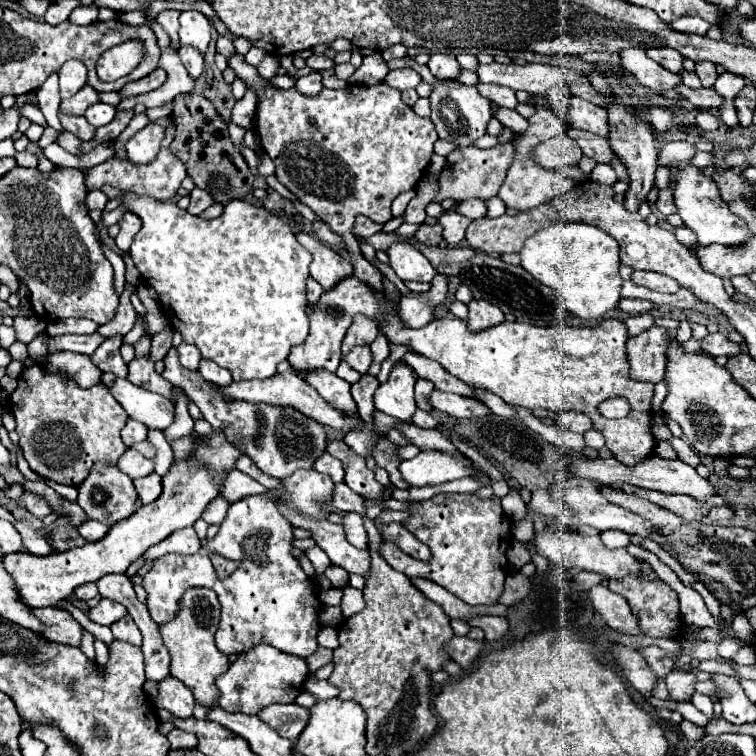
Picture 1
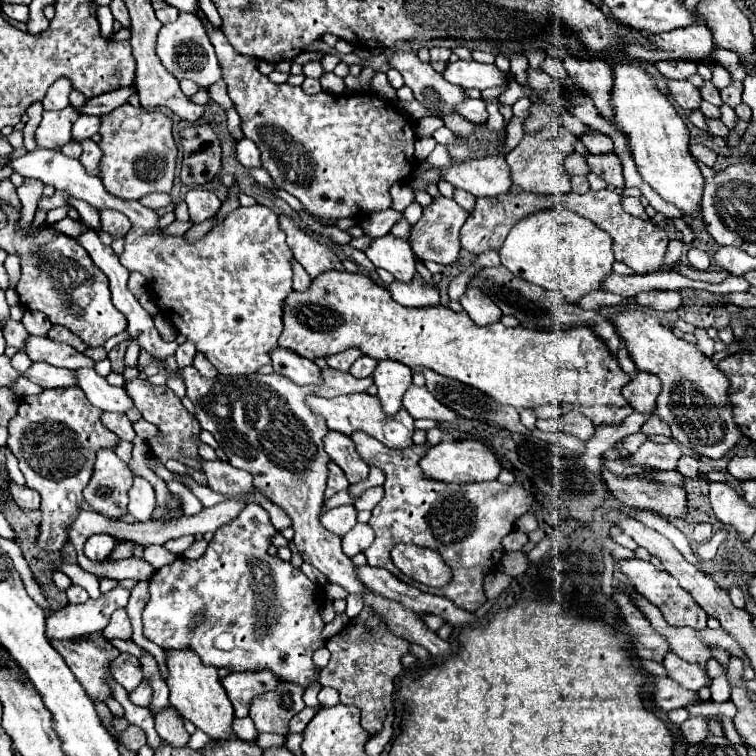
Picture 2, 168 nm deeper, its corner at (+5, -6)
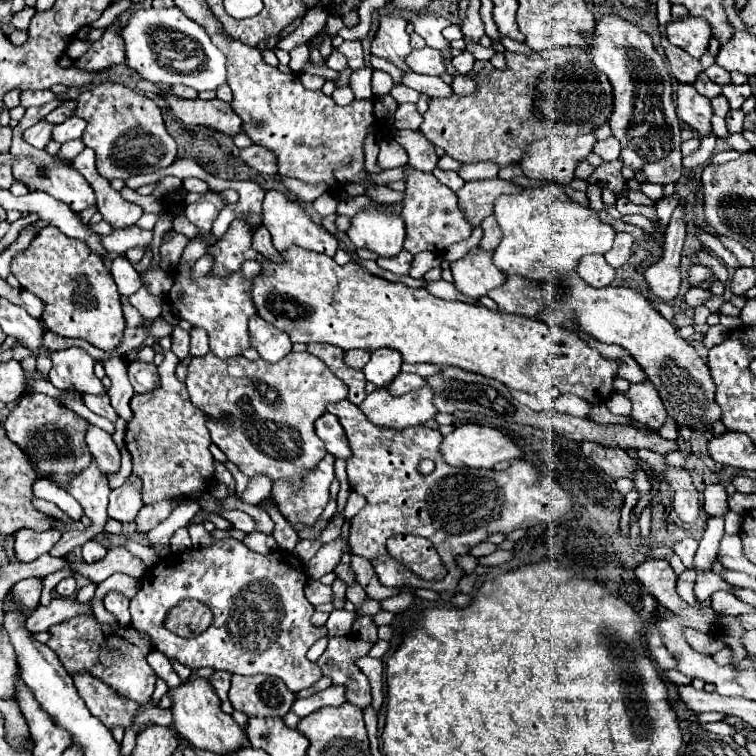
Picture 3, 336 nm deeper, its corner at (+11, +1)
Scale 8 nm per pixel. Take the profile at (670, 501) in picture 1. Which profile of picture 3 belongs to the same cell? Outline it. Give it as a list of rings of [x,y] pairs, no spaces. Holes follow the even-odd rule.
[[[583,442],[581,450],[585,456],[589,456],[605,474],[609,474],[611,478],[635,478],[637,470],[635,470],[635,460],[625,452],[625,450],[617,450],[617,448],[605,448],[605,446],[597,446],[593,442]]]

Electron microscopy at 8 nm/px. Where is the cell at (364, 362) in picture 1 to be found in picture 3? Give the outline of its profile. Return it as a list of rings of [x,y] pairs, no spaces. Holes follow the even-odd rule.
[[[349,350],[349,352],[345,352],[345,364],[355,368],[355,370],[361,370],[367,362],[369,362],[369,352],[365,352],[365,350]]]

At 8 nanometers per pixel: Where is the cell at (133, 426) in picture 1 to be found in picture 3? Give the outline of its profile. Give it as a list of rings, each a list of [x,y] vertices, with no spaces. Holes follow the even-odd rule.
[[[83,396],[83,402],[85,402],[85,406],[91,410],[91,412],[95,412],[95,414],[99,414],[99,416],[103,416],[103,418],[107,418],[107,420],[111,420],[111,422],[117,422],[117,412],[113,410],[113,406],[109,404],[109,396]]]

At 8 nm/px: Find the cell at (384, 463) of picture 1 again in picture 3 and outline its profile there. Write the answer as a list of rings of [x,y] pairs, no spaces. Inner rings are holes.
[[[349,400],[329,404],[327,410],[339,418],[353,450],[351,460],[347,460],[351,490],[367,498],[365,508],[351,520],[349,548],[351,554],[363,556],[373,564],[383,586],[429,588],[455,596],[459,594],[459,580],[465,576],[463,568],[457,564],[459,556],[467,556],[473,546],[485,542],[493,532],[509,534],[517,528],[531,528],[539,522],[557,520],[571,510],[569,494],[551,476],[537,472],[525,460],[513,460],[503,472],[469,468],[457,470],[441,462],[439,430],[411,426],[401,434],[393,434],[393,430],[373,426]],[[429,456],[437,460],[437,466],[431,474],[421,474],[417,470],[419,462]],[[393,534],[419,534],[431,540],[449,572],[447,578],[441,582],[427,582],[397,564],[385,548],[387,538]]]

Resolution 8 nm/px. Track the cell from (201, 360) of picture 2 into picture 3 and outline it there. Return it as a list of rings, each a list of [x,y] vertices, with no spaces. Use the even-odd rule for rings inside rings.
[[[191,330],[191,356],[205,356],[209,352],[205,330]]]

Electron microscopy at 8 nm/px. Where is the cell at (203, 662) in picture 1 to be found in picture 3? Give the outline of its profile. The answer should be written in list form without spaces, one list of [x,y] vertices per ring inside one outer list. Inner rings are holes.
[[[191,674],[191,678],[181,680],[179,686],[171,688],[169,696],[173,700],[171,712],[173,712],[175,730],[183,738],[187,738],[195,748],[209,750],[215,754],[231,754],[237,748],[241,748],[243,744],[247,744],[245,732],[237,726],[233,716],[229,716],[221,710],[221,700],[215,694],[213,686],[209,684],[209,678],[199,678],[195,674]]]

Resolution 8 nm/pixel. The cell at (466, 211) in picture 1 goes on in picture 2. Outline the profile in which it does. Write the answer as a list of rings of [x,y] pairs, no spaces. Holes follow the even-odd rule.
[[[455,189],[453,191],[453,199],[465,209],[465,211],[471,211],[475,207],[475,197],[471,197],[471,193],[463,191],[463,189]]]

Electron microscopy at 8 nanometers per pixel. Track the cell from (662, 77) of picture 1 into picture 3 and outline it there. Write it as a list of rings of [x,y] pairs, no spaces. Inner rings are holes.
[[[679,84],[677,88],[677,116],[701,136],[711,132],[711,102],[695,90],[693,84]]]

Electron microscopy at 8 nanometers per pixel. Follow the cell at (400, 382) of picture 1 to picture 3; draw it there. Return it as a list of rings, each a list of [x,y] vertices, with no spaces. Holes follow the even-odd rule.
[[[379,348],[371,354],[371,360],[365,364],[363,374],[375,386],[389,386],[395,376],[401,372],[401,354],[391,348]]]

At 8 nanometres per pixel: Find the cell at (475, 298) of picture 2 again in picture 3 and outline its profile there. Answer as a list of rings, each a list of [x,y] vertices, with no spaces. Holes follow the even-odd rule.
[[[473,248],[465,258],[451,264],[455,288],[475,302],[489,290],[501,286],[507,278],[505,272],[499,272],[497,266],[493,266],[491,256],[491,252]]]

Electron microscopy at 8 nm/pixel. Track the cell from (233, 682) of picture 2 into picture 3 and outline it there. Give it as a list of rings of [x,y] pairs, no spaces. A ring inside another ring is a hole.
[[[215,672],[215,674],[211,676],[211,684],[213,684],[213,688],[215,688],[215,692],[217,692],[217,696],[219,696],[221,700],[227,700],[227,698],[229,698],[227,692],[229,692],[229,686],[231,686],[231,674]]]

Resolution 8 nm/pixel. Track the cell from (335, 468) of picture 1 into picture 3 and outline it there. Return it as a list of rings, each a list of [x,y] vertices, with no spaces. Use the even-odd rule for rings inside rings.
[[[327,454],[309,478],[305,478],[305,490],[301,494],[291,494],[289,486],[273,486],[271,496],[279,502],[279,510],[289,522],[301,522],[301,524],[315,524],[317,516],[323,512],[323,508],[329,502],[329,486],[335,480],[333,472],[335,458]]]

